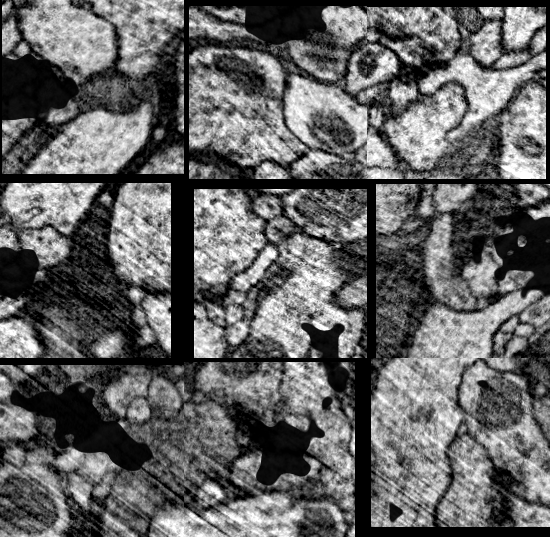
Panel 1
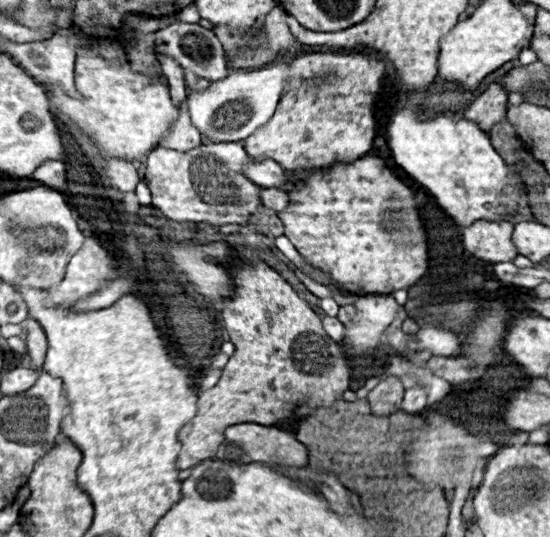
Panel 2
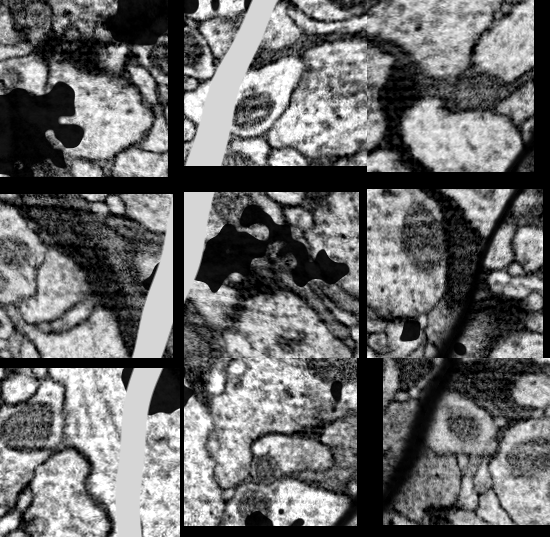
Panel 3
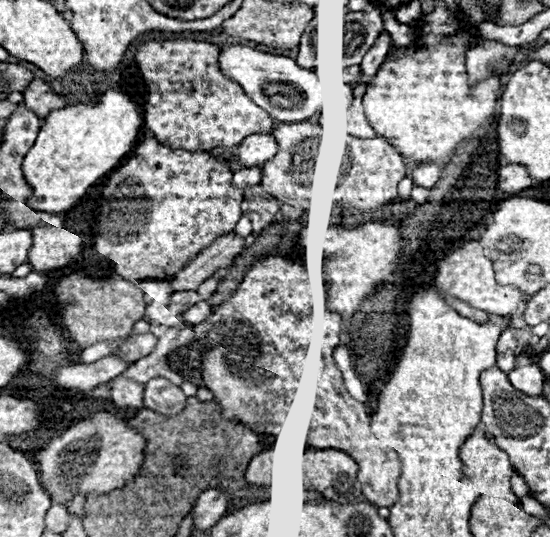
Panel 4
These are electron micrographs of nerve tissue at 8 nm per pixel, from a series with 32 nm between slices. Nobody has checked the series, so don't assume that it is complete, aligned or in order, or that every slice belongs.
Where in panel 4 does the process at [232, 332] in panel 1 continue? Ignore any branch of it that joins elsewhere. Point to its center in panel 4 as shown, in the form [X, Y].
[196, 315]

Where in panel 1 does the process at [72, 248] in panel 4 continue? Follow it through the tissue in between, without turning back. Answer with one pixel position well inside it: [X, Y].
[43, 247]

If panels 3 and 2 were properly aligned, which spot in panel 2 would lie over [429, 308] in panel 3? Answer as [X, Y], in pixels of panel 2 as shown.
[409, 285]

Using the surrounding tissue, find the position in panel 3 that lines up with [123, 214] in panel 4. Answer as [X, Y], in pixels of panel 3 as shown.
[425, 244]

